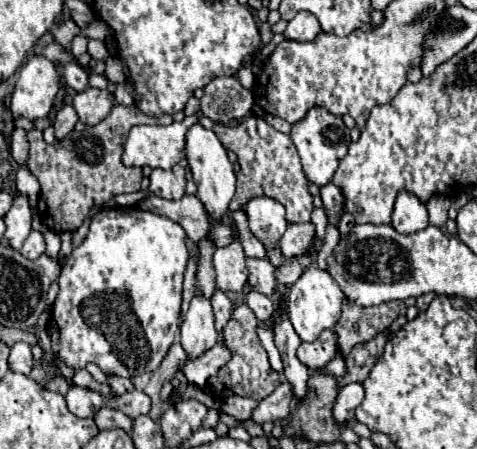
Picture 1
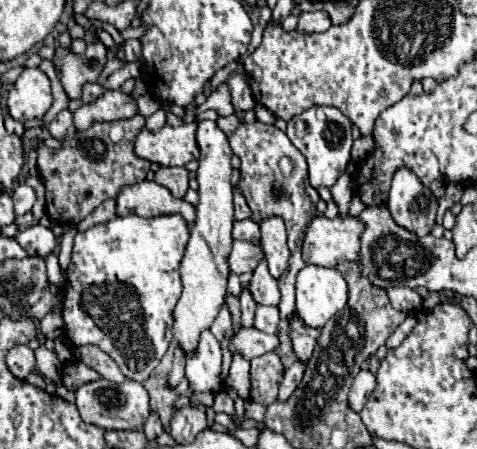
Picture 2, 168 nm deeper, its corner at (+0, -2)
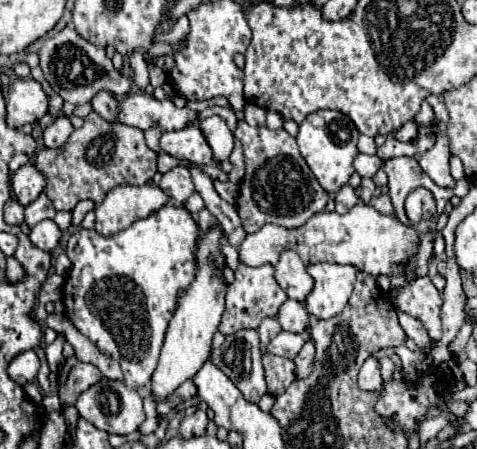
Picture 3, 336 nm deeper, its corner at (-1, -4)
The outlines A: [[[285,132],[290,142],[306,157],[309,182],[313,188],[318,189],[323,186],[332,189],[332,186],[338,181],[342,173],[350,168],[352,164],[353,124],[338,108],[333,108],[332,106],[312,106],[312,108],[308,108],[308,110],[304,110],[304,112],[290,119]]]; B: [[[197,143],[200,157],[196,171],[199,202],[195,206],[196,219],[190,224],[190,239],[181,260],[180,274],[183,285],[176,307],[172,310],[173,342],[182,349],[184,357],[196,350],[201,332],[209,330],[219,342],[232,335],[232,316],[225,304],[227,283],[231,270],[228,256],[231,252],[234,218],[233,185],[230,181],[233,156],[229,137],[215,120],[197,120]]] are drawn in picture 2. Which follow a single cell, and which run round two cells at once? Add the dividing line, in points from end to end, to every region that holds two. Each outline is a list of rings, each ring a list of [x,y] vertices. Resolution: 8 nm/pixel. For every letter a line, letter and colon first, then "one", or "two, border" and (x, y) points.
A: one
B: two, border (224, 303), (216, 316), (209, 329)

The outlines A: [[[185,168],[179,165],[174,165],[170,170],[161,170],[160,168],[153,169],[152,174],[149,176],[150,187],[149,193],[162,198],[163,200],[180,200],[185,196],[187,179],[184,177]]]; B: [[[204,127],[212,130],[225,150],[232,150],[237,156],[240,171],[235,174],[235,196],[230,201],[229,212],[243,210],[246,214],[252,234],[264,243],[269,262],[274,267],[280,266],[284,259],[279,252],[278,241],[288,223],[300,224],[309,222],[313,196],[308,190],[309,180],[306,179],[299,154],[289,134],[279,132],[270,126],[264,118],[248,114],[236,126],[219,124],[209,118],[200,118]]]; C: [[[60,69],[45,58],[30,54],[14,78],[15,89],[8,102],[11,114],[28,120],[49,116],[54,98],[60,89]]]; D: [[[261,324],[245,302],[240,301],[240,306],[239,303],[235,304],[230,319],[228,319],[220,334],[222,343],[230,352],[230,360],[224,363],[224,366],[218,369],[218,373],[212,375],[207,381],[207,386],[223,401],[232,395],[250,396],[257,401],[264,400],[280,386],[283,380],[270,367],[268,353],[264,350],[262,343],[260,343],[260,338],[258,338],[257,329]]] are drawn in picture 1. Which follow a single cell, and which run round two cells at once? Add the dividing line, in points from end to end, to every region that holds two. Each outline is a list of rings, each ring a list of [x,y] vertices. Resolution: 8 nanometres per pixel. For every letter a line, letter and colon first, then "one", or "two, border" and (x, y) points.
A: one
B: two, border (239, 209), (250, 197), (264, 194), (273, 197), (284, 208), (285, 219), (288, 222)
C: one
D: one

